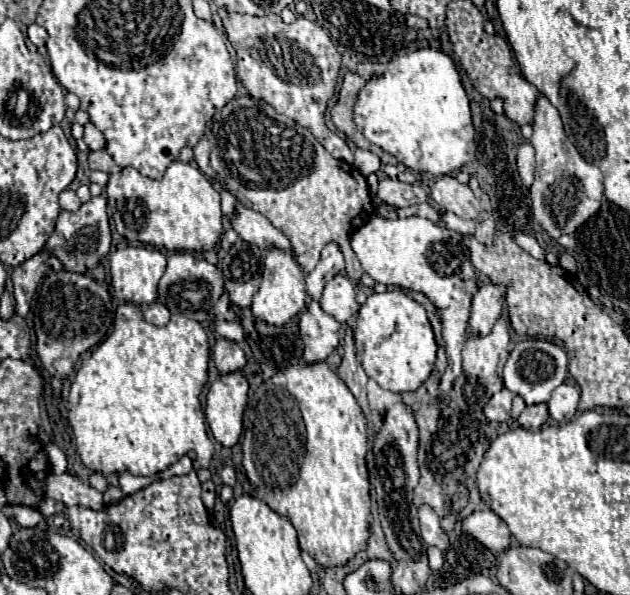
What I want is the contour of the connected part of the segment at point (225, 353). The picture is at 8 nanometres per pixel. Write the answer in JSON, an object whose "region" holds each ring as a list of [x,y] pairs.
{"region":[[[219,338],[213,346],[213,360],[215,360],[215,366],[221,374],[227,374],[227,372],[237,372],[245,366],[245,356],[243,356],[243,350],[231,342],[231,340],[225,340],[225,338]]]}

